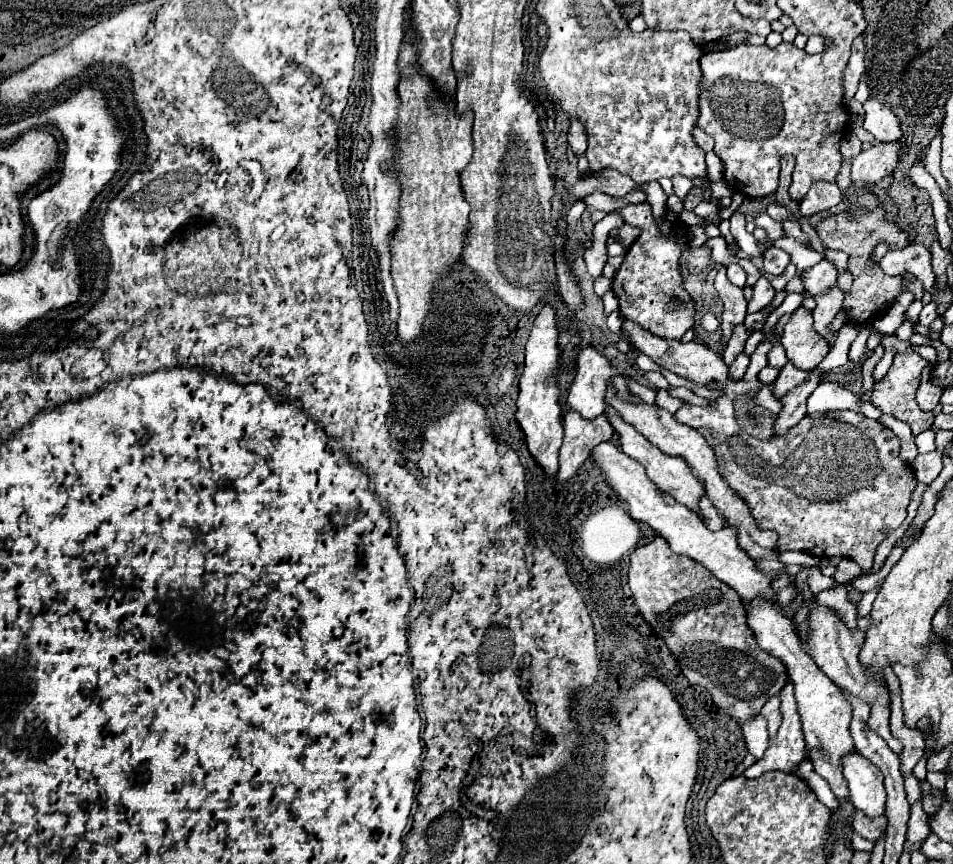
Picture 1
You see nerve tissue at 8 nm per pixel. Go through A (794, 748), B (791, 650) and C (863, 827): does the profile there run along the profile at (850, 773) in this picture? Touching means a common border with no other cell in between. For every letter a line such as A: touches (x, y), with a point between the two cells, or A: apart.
A: apart
B: touches (843, 775)
C: touches (867, 814)

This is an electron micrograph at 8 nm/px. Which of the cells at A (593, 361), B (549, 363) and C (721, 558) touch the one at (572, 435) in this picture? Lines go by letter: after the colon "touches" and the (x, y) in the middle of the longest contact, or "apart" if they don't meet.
A: touches (582, 416)
B: touches (559, 448)
C: touches (597, 444)

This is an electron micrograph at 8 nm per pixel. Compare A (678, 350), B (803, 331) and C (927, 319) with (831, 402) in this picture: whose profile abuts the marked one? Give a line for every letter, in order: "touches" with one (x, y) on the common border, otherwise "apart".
A: touches (835, 410)
B: apart
C: apart

